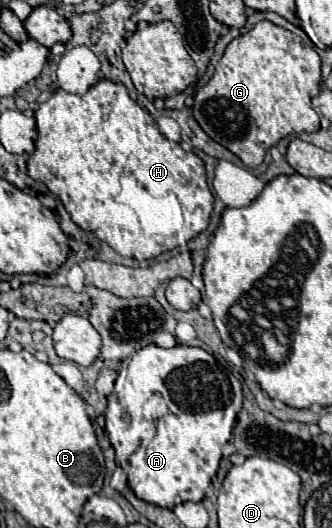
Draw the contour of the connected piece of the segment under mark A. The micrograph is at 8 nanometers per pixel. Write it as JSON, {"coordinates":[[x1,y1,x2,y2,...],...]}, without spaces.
{"coordinates":[[151,344,137,350,117,372,115,390,107,398,105,412,105,432,115,448,117,464,129,476,129,488,135,496,169,510,183,502,201,502,219,468,221,448,231,438,241,400,241,382,203,348,181,344,159,348]]}

